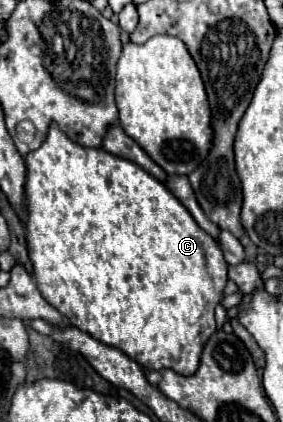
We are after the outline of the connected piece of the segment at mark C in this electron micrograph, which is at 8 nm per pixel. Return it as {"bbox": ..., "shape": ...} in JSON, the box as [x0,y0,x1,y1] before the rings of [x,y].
{"bbox":[26,123,228,375],"shape":[[[54,123],[50,125],[46,141],[36,151],[30,151],[26,155],[26,167],[28,167],[26,239],[28,239],[28,253],[30,253],[30,261],[32,261],[32,269],[34,269],[34,279],[38,283],[42,297],[52,307],[56,307],[70,321],[70,325],[78,327],[80,331],[88,333],[90,337],[98,339],[104,345],[120,349],[146,371],[172,369],[180,375],[194,375],[200,365],[202,349],[204,349],[206,341],[210,339],[210,335],[216,331],[214,307],[222,301],[222,293],[224,293],[224,287],[228,281],[228,263],[226,263],[218,243],[198,227],[198,223],[188,213],[188,209],[166,189],[164,183],[150,177],[150,173],[146,173],[142,167],[134,165],[128,159],[116,157],[104,149],[88,149],[88,147],[80,147],[80,145],[72,143]]]}

